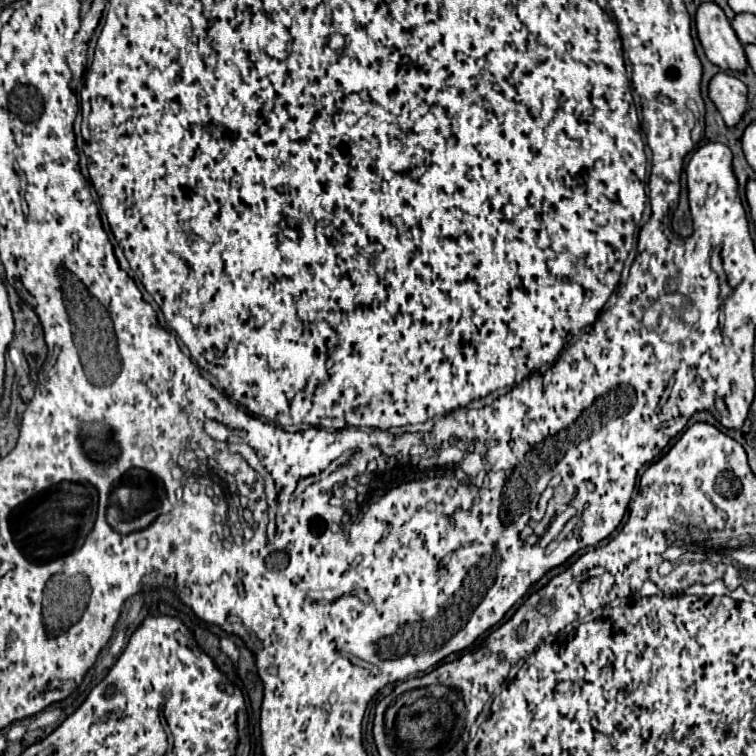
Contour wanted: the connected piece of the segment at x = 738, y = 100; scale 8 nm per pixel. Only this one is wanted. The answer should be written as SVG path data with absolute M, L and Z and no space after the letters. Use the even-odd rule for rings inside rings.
M718 73L710 81L710 99L714 101L716 109L720 111L724 123L734 127L742 121L744 113L748 111L748 89L746 85L728 73Z

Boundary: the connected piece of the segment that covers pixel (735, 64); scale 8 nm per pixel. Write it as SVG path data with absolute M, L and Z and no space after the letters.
M702 3L696 13L696 31L710 63L722 71L744 73L748 67L744 45L716 3Z

